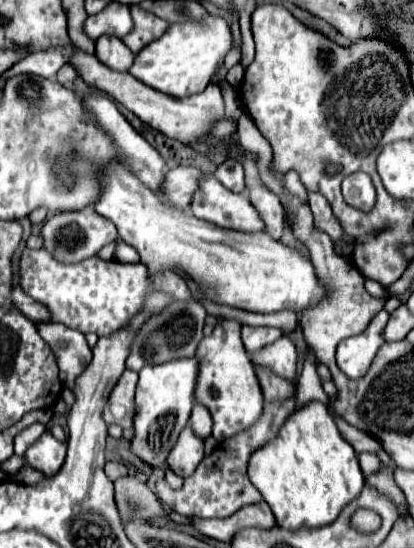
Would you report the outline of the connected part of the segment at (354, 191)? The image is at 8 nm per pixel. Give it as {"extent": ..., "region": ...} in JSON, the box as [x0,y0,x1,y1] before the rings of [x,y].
{"extent":[342,173,376,211],"region":[[[352,173],[342,181],[342,193],[348,205],[360,209],[360,211],[370,211],[376,203],[376,191],[366,173]]]}

